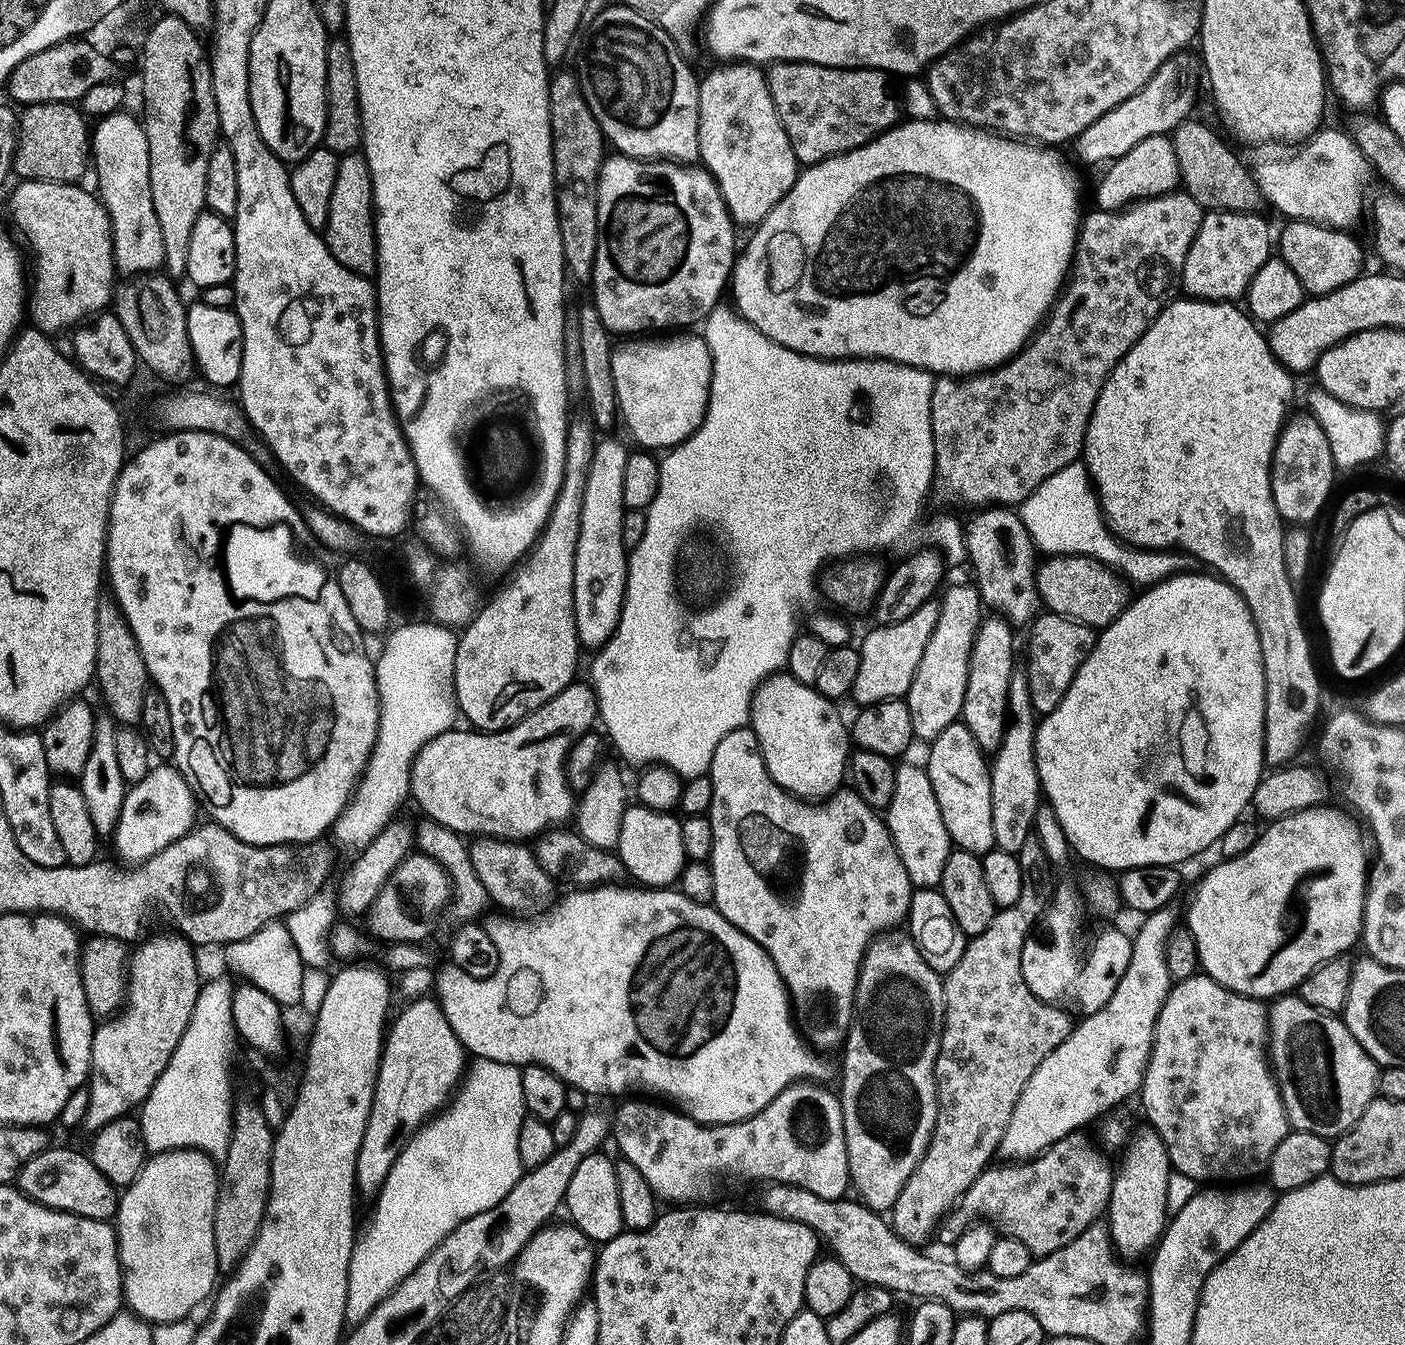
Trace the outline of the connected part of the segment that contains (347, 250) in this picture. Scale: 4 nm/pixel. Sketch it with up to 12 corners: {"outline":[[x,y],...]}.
{"outline":[[338,159],[322,235],[359,276],[376,274],[372,171]]}

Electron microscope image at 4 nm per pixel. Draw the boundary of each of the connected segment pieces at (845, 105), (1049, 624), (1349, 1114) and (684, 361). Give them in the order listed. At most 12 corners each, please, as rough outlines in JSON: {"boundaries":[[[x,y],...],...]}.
{"boundaries":[[[767,65],[797,161],[861,148],[902,116],[879,68]],[[1057,612],[1030,625],[1033,713],[1053,712],[1094,643]],[[1342,1018],[1272,1020],[1288,1123],[1335,1138],[1380,1068]],[[703,335],[612,349],[616,406],[644,450],[704,421]]]}

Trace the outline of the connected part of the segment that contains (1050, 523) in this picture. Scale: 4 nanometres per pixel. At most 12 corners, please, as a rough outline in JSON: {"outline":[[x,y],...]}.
{"outline":[[1083,463],[1019,505],[1044,554],[1089,556],[1133,585],[1191,572],[1179,550],[1116,539]]}

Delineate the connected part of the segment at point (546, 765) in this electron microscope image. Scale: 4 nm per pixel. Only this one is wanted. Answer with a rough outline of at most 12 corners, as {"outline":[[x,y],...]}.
{"outline":[[575,680],[508,729],[451,728],[416,756],[422,813],[464,836],[571,817],[564,766],[597,723]]}

